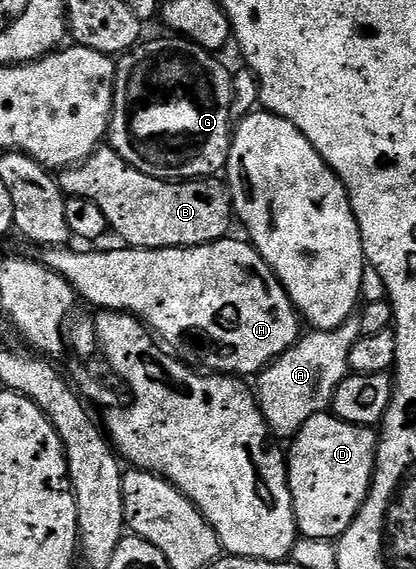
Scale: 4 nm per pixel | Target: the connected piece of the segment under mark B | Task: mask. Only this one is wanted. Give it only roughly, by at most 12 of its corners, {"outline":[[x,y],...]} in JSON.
{"outline":[[111,146],[59,173],[134,248],[229,235],[216,178],[159,180]]}

